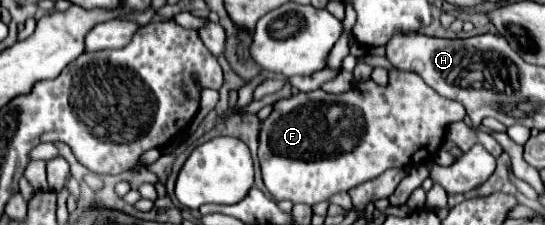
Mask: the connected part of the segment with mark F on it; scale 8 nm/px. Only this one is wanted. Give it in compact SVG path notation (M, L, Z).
M390 70L386 86L378 86L374 80L358 80L342 94L330 94L320 88L312 92L298 92L290 98L280 98L270 116L262 122L258 148L262 178L274 200L290 200L294 204L302 202L312 206L338 192L348 192L350 188L380 176L388 168L404 168L410 162L422 164L428 158L430 142L430 160L436 160L442 140L446 138L446 128L452 122L460 122L464 116L466 112L462 104L436 96L436 92L432 92L420 76L404 70Z

